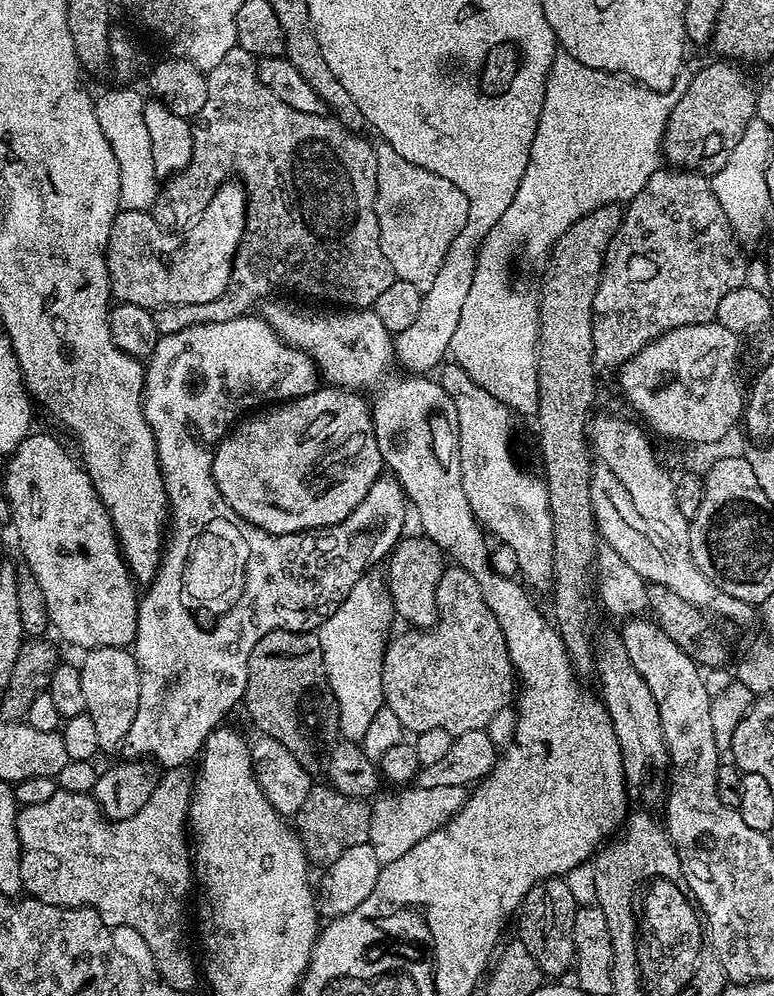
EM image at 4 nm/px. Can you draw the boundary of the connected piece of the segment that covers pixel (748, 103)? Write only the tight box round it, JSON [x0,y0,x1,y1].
[662,62,756,178]

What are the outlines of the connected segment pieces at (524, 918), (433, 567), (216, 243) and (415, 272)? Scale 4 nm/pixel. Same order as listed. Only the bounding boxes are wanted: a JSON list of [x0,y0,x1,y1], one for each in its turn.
[[518,878,578,978],[386,534,446,630],[108,183,248,310],[375,143,468,290]]

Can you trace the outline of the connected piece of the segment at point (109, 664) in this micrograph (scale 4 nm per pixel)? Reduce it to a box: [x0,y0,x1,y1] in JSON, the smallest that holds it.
[79,648,140,752]

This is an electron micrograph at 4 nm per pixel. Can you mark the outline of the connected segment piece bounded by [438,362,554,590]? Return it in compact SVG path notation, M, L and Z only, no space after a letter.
M448 362L439 369L438 379L446 394L452 396L454 410L458 410L458 430L462 433L460 441L460 461L464 471L464 489L470 498L470 504L478 522L493 537L497 536L502 543L508 544L510 551L520 563L519 575L529 589L547 589L554 577L552 575L552 515L548 509L548 485L539 475L520 468L518 461L512 457L512 420L509 409L503 402L494 398L482 386L478 386L454 362Z

